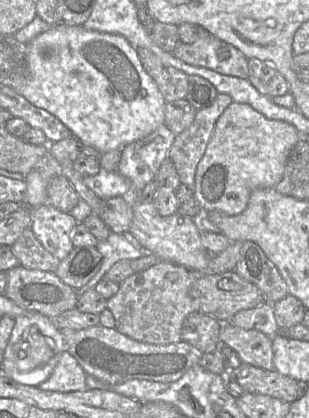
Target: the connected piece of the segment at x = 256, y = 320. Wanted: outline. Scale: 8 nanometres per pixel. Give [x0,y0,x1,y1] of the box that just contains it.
[229,303,279,336]

